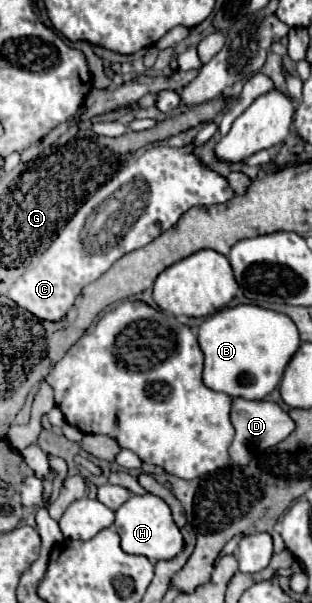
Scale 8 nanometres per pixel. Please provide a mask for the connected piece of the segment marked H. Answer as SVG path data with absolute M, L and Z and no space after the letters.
M153 493L131 495L115 511L113 529L121 535L123 551L131 553L131 555L145 555L149 559L161 561L161 559L175 557L183 549L183 537L181 537L181 531L171 517L171 509L167 507L167 503L161 497L157 497Z

